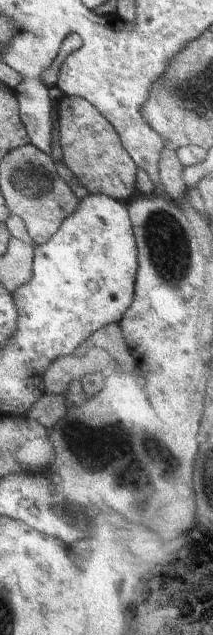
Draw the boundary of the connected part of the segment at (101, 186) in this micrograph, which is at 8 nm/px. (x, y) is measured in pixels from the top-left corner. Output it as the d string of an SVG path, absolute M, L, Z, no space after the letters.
M63 95L57 104L59 114L59 145L62 162L67 166L88 193L110 196L126 203L137 194L137 166L121 144L117 131L87 100Z

